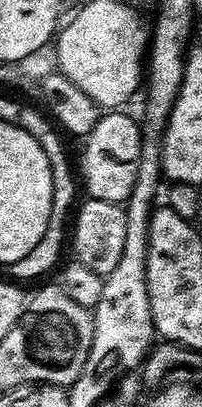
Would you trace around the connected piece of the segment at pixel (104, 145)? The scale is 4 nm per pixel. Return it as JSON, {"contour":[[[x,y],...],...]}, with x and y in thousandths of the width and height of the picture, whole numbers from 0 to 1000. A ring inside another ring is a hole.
{"contour":[[[525,275],[490,287],[485,302],[455,324],[426,332],[416,356],[426,371],[406,378],[406,428],[396,418],[396,437],[426,445],[426,477],[475,491],[515,491],[520,496],[619,499],[639,486],[653,462],[673,452],[673,423],[693,413],[693,383],[703,381],[703,332],[708,312],[644,280],[604,280],[624,275]]]}

